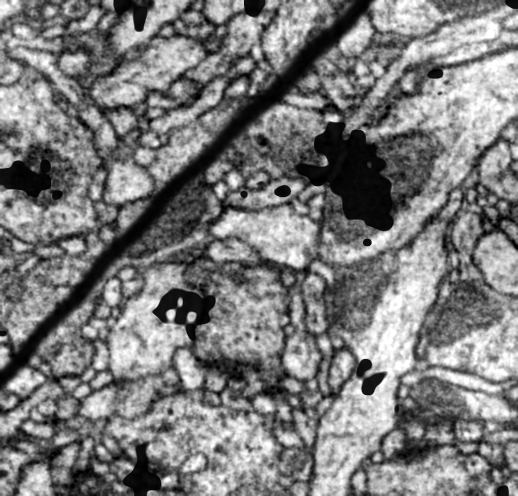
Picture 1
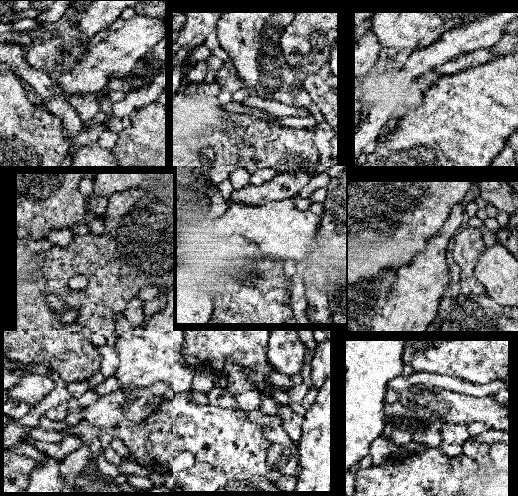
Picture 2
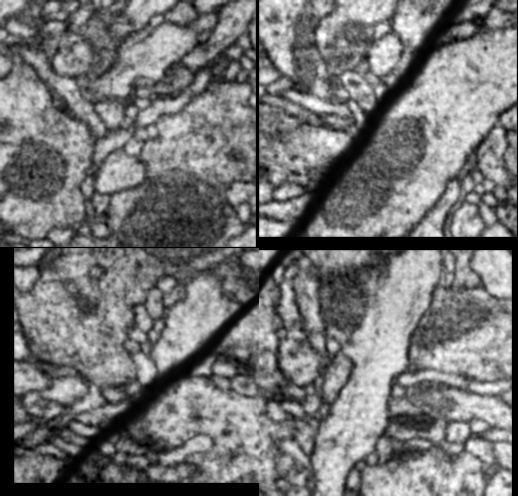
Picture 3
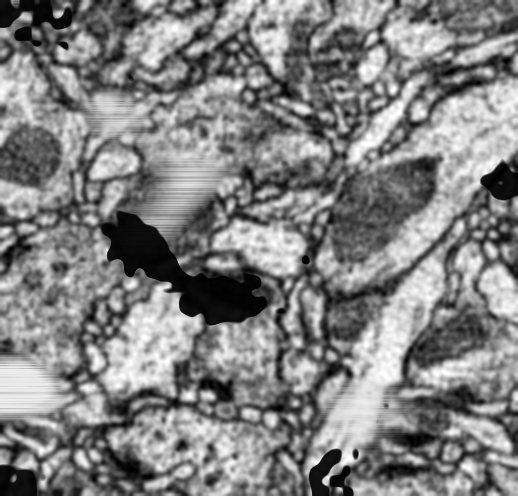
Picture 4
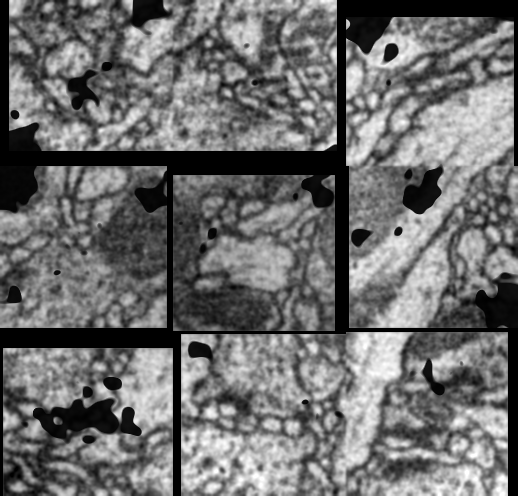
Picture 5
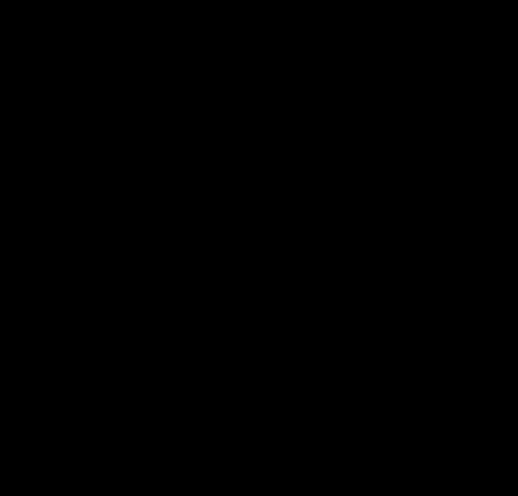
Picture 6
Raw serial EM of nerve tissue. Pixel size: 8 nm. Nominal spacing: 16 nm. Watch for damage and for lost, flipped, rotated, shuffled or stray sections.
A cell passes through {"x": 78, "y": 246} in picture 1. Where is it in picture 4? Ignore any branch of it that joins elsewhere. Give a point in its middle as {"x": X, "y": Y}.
{"x": 46, "y": 218}

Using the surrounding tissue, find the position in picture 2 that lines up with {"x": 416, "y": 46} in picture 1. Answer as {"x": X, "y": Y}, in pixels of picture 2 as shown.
{"x": 419, "y": 57}

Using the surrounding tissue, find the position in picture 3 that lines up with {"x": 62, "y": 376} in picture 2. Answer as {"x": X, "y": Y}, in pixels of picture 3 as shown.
{"x": 96, "y": 381}

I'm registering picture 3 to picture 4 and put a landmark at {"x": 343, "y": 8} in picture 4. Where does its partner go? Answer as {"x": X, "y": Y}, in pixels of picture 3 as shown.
{"x": 347, "y": 0}

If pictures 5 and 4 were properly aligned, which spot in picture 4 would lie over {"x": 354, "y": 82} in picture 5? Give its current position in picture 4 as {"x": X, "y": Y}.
{"x": 376, "y": 67}

